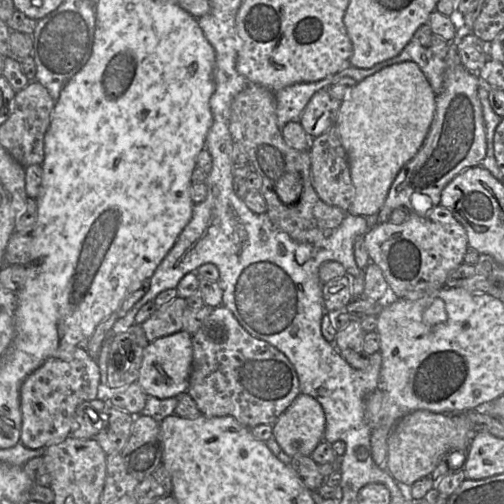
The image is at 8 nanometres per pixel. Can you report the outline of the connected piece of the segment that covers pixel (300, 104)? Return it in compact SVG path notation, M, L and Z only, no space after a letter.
M327 77L317 82L293 84L274 92L277 125L280 131L288 122L299 120L315 92L331 84L332 77Z

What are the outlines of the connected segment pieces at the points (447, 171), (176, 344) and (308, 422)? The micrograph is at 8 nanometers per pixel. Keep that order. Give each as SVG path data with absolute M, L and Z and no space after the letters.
M456 30L455 38L449 42L448 53L444 59L446 62L446 70L443 89L440 94L436 96L435 115L428 134L416 155L404 165L396 176L383 207L377 213L378 223L388 222L392 211L397 208L407 208L410 213L417 214L416 211L413 211L412 199L418 194L428 195L434 206L439 205L442 191L446 185L462 171L470 167L481 166L481 162L486 156L486 125L483 116L483 107L478 96L478 88L482 81L477 73L469 71L463 65L457 45L458 39Z
M181 330L158 338L148 343L144 350L137 383L148 396L160 399L176 397L187 392L192 360L192 335L188 332Z
M300 393L273 425L273 436L280 447L291 457L311 456L317 445L324 440L326 417L321 404L312 396Z

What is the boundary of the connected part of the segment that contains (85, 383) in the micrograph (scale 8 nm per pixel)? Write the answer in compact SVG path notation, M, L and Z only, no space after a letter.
M78 346L71 361L47 359L24 380L20 387L22 427L20 443L31 449L45 448L70 436L77 408L85 401L103 398L100 370L83 346Z

